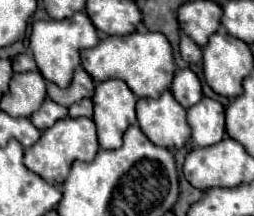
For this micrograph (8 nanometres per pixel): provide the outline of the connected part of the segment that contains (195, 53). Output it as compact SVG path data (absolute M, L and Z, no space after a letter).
M180 32L180 52L188 64L198 64L202 60L202 50L184 32Z

